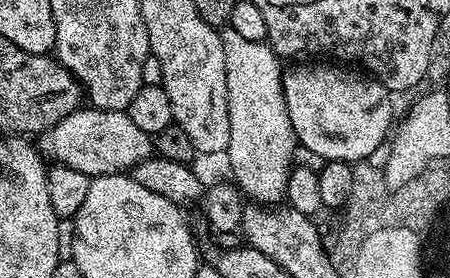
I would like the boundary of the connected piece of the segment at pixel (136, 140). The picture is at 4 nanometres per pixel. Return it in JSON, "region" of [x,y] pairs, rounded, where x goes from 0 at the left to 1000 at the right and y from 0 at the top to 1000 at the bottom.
{"region":[[[204,378],[173,385],[156,414],[140,421],[140,435],[124,442],[113,468],[98,475],[87,500],[87,540],[102,576],[138,586],[158,608],[176,608],[176,622],[200,637],[293,619],[296,601],[309,594],[309,579],[329,572],[342,554],[340,489],[309,464],[298,435],[291,435],[280,396],[249,399],[247,392],[220,392]]]}

